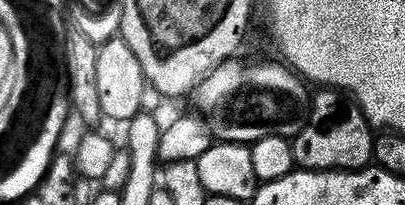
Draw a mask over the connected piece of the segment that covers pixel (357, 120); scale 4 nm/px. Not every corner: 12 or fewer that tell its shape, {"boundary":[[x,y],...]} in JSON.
{"boundary":[[339,91],[311,97],[291,141],[295,167],[354,172],[374,129]]}

